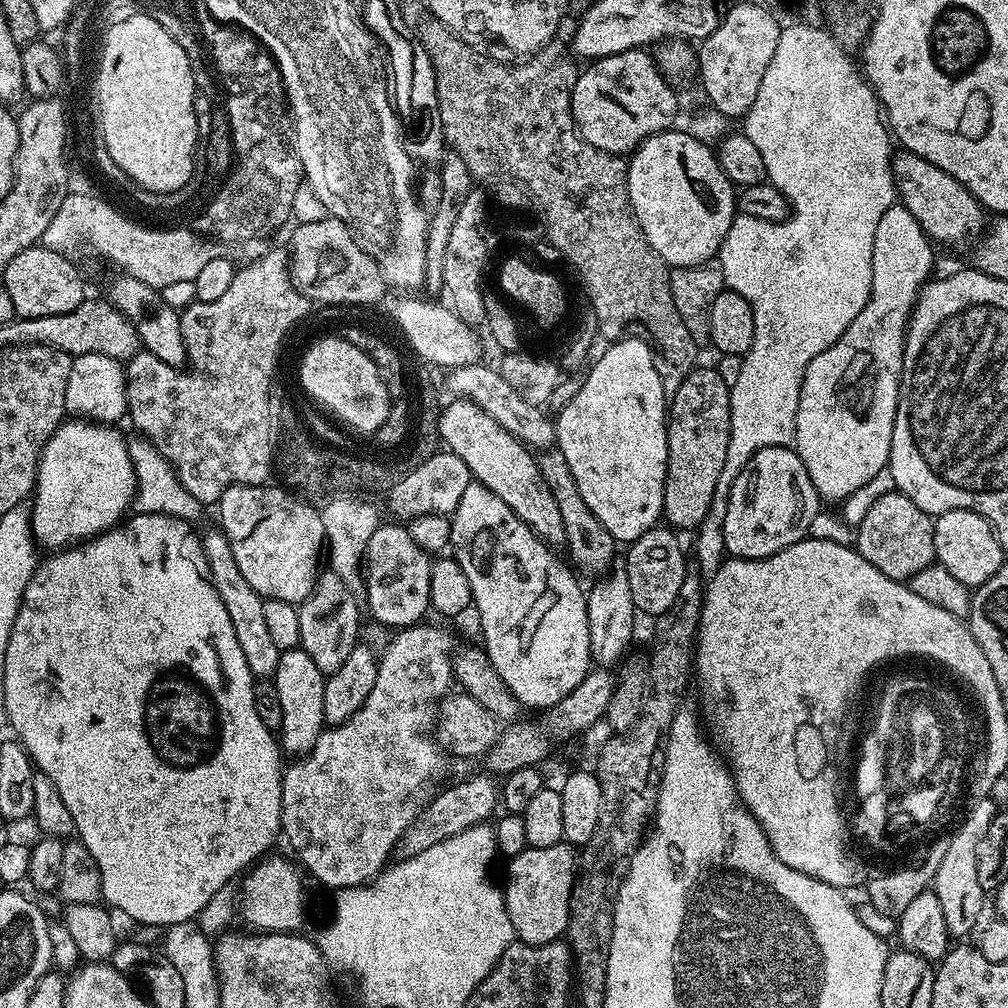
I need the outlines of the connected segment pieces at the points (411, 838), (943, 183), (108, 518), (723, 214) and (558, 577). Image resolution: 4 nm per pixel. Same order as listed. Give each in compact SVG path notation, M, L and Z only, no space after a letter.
M491 775L472 776L453 788L437 791L431 803L424 808L419 818L404 831L402 838L396 841L395 851L401 852L401 857L407 858L422 854L422 850L430 850L438 842L458 834L475 824L483 824L489 819L495 808L498 808L498 784Z
M903 150L895 153L892 162L892 174L896 178L896 194L899 203L904 205L914 218L918 218L918 226L927 234L928 239L940 244L964 244L975 241L986 228L986 209L978 203L974 194L958 178L950 178L946 170L938 170L926 158L913 152Z
M79 418L65 419L54 430L50 442L40 455L36 471L36 487L30 497L32 538L41 549L63 550L91 540L93 536L116 527L125 519L136 498L136 471L128 453L128 440L119 432L119 427L97 424Z
M687 130L660 132L644 140L628 160L628 193L632 212L640 223L646 242L672 268L698 266L719 253L722 242L738 214L737 189L726 178L720 159L709 145L694 138Z
M475 482L470 486L466 486L466 491L462 493L458 506L450 514L450 523L452 526L450 552L458 562L458 566L462 566L462 574L466 574L466 578L470 582L474 612L480 615L480 632L484 635L482 648L487 652L489 662L493 664L494 670L498 672L499 678L506 684L514 698L525 709L540 708L539 710L547 710L553 708L559 700L566 698L566 694L570 694L570 690L574 690L574 686L578 686L578 682L582 682L582 678L586 678L586 674L594 664L590 654L588 601L585 589L580 589L579 582L572 577L573 569L567 563L564 563L565 565L560 564L559 558L552 553L555 551L545 544L539 536L535 536L530 528L522 522L522 518L518 518L518 514L514 514L510 510L510 506L506 506L506 502L502 502L502 498L498 498L498 494L486 490L486 486Z

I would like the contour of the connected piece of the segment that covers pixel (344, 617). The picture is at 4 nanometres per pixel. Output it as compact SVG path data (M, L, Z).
M321 571L316 577L315 588L312 589L312 592L307 598L300 601L298 605L300 610L298 626L302 630L300 647L304 649L306 654L310 654L310 658L314 661L314 666L318 666L320 672L327 674L338 670L338 666L342 666L342 662L346 662L350 650L354 650L358 641L361 639L360 608L362 612L362 604L358 596L357 600L355 594L352 593L351 586L338 573Z

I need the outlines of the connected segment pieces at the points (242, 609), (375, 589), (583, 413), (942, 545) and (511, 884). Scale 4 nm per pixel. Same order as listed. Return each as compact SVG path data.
M223 532L203 533L204 563L207 575L212 581L214 590L218 590L218 598L222 598L222 606L226 606L226 614L230 614L230 622L234 625L234 634L238 637L238 646L242 646L242 655L246 657L246 666L250 666L253 677L275 677L280 661L281 650L272 641L272 635L266 626L266 617L262 611L265 599L246 582L242 570L238 570L238 562L234 562L234 554L230 550L230 542Z
M381 523L367 533L368 541L364 544L363 599L374 619L381 620L391 630L399 630L421 623L427 617L424 615L429 615L432 560L429 553L422 551L414 538L410 538L403 523L391 523Z
M625 338L609 343L605 347L604 353L595 357L594 363L587 369L582 390L578 390L578 394L574 394L574 398L570 398L570 402L558 413L554 421L556 428L554 444L555 447L562 450L562 454L566 454L566 466L570 466L570 474L574 474L574 482L578 482L578 494L582 494L582 499L586 502L586 506L590 506L594 518L598 518L598 522L602 522L602 526L617 542L637 540L639 536L646 534L651 528L657 527L661 523L664 514L664 483L668 465L666 393L662 386L662 378L656 369L655 355L646 341Z
M950 510L934 520L935 563L946 566L958 582L973 590L988 581L1006 562L1006 550L998 542L992 523L970 510Z
M561 842L545 848L526 847L507 861L508 881L502 884L504 909L510 914L510 926L519 943L554 944L567 933L577 859L573 845Z

